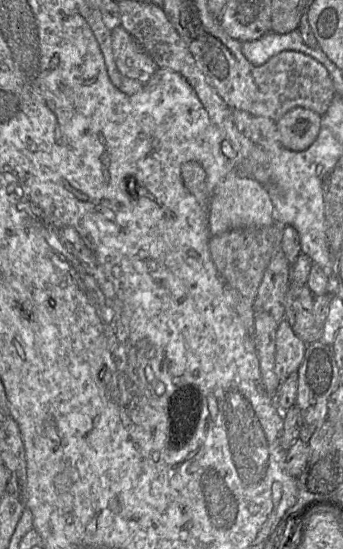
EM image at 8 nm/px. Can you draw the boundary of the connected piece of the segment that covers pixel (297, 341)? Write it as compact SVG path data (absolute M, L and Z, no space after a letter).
M287 319L276 330L275 373L280 381L296 372L303 360L307 344L292 330Z

